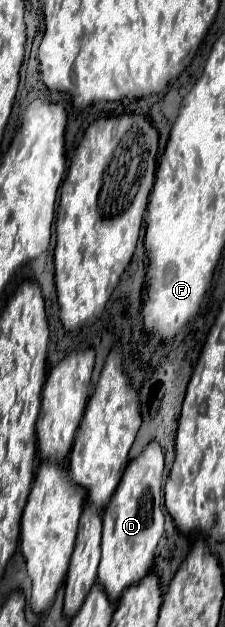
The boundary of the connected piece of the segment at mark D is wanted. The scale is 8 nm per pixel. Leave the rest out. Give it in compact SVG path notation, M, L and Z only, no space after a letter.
M151 441L143 449L143 453L127 465L109 505L103 511L103 537L101 537L103 553L97 581L103 585L111 603L117 603L123 589L143 579L153 567L155 547L163 535L161 487L163 487L163 451L157 441Z

